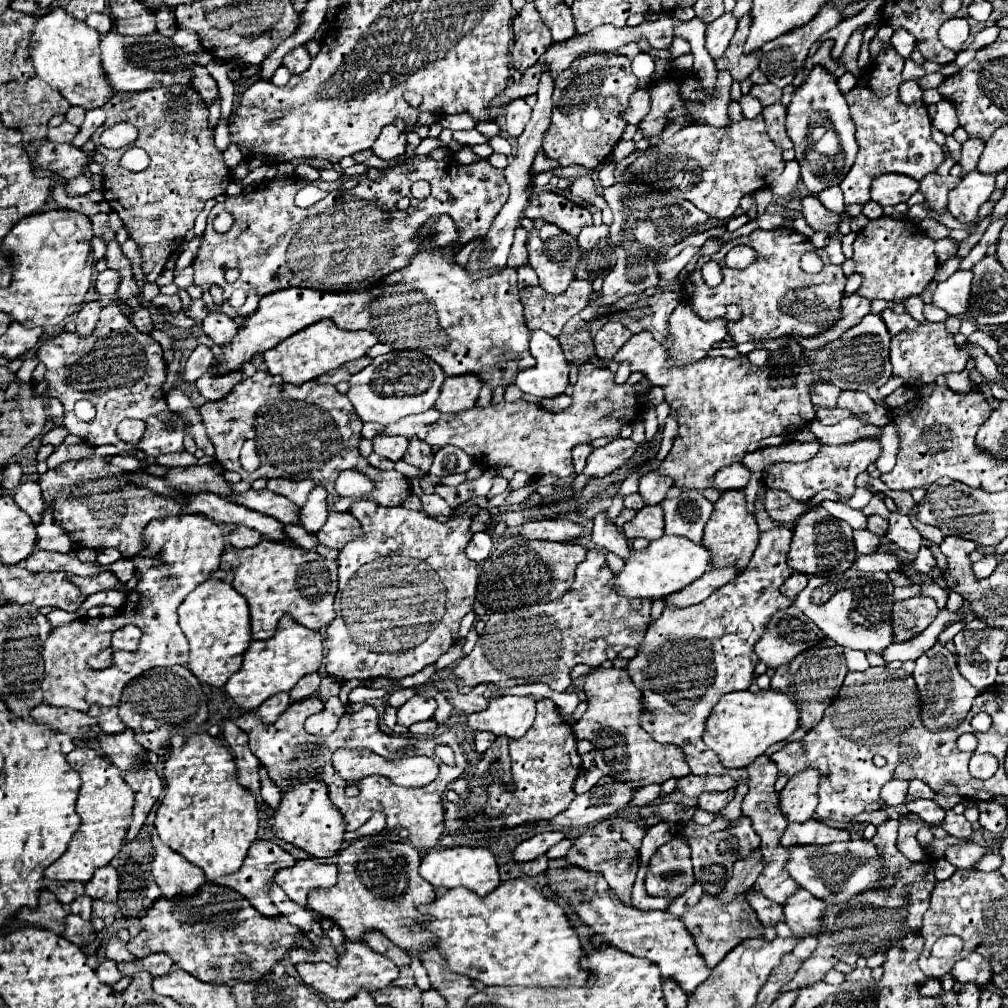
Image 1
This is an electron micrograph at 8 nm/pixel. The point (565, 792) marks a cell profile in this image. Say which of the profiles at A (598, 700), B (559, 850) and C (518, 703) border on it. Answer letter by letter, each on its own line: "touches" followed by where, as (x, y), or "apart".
A: touches (573, 733)
B: apart
C: touches (530, 727)

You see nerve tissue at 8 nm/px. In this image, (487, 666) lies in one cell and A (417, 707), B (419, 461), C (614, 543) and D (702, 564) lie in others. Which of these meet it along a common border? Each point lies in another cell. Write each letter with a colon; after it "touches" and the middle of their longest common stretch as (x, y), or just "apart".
A: apart
B: apart
C: touches (601, 550)
D: touches (624, 595)

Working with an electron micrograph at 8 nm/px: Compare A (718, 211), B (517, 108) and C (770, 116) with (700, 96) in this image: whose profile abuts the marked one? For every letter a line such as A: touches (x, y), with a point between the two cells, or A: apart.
A: touches (708, 124)
B: apart
C: apart

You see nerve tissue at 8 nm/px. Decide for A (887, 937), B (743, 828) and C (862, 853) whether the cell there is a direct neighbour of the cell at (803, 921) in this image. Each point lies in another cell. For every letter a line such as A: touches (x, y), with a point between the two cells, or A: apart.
A: touches (821, 919)
B: apart
C: touches (813, 894)

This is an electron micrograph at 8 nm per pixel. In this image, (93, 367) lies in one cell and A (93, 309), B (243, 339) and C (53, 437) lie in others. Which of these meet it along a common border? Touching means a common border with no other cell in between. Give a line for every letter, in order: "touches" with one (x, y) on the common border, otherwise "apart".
A: touches (94, 325)
B: apart
C: touches (66, 428)

